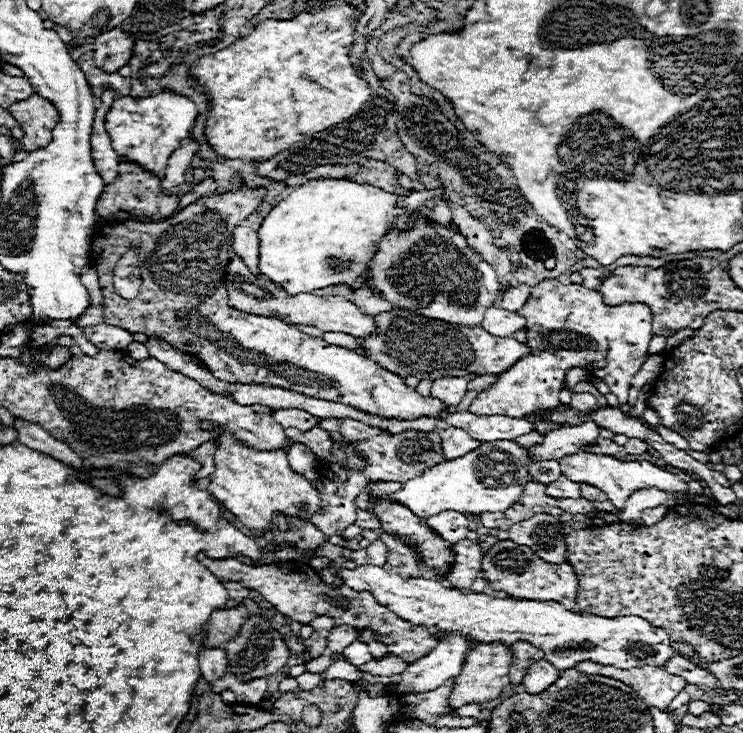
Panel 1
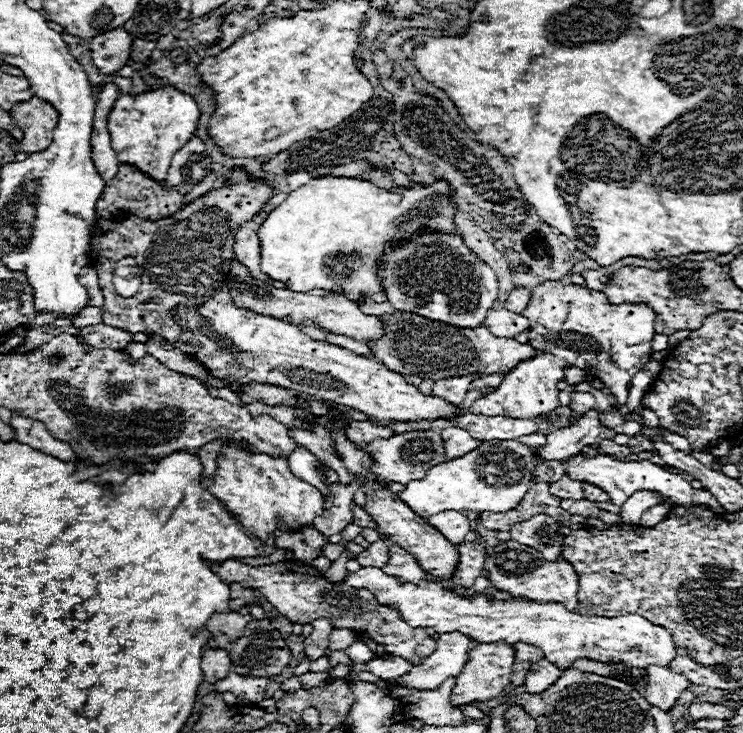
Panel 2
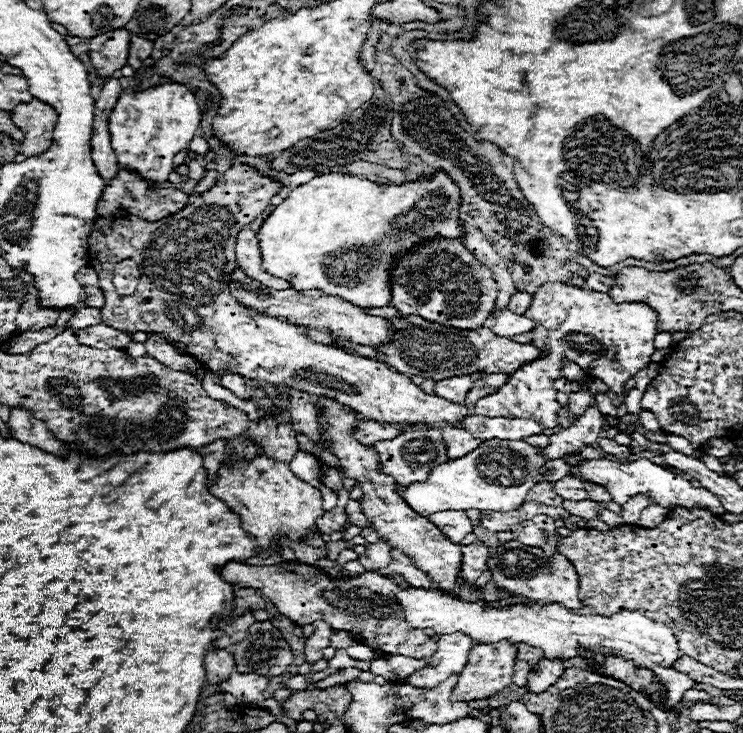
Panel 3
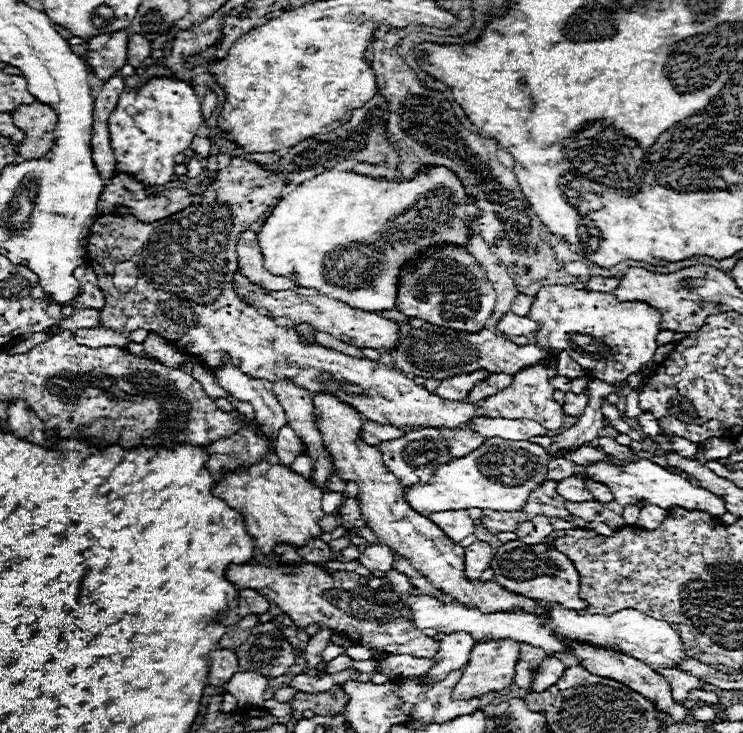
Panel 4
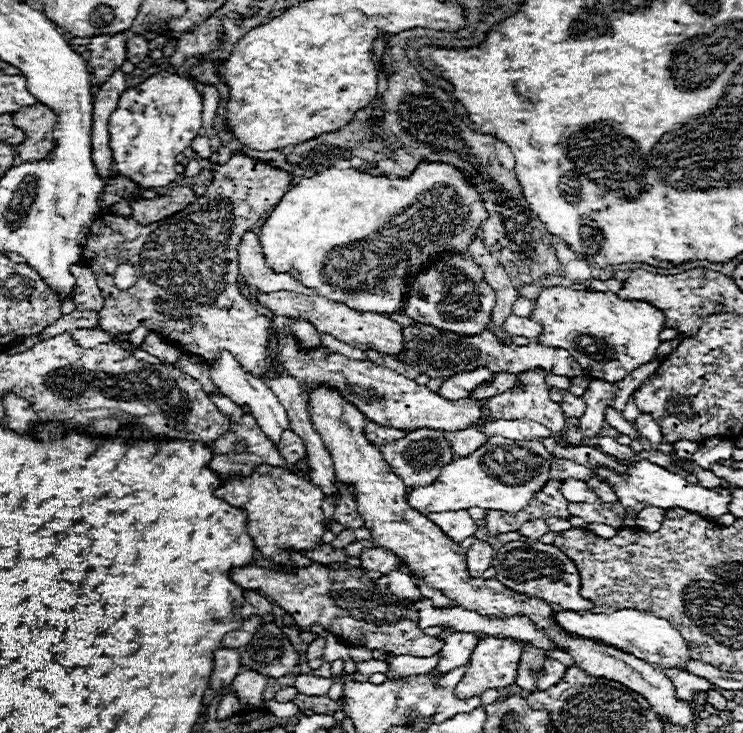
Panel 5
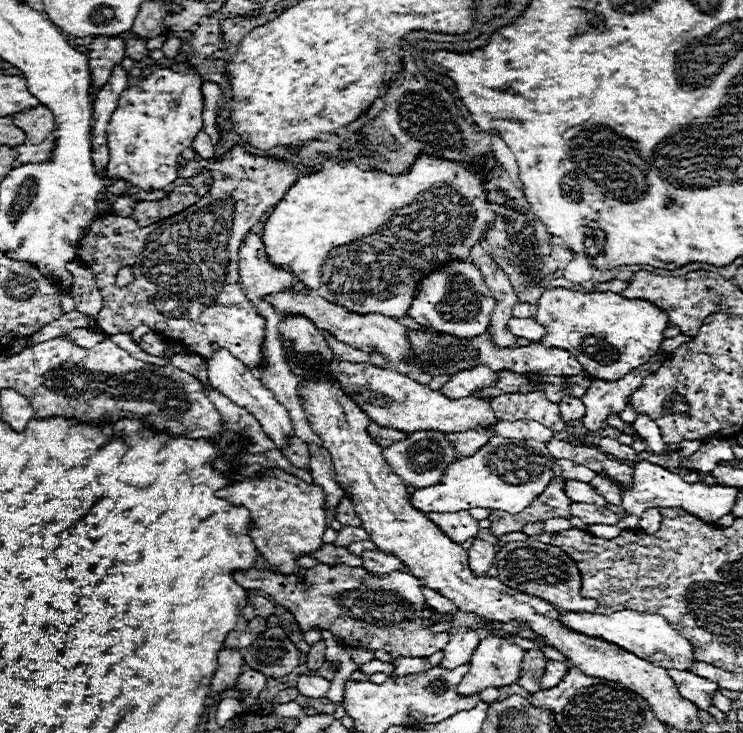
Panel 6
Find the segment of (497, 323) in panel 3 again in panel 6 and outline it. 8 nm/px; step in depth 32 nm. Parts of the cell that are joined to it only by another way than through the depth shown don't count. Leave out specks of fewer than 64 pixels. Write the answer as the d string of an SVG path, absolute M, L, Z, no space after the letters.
M510 318L508 328L510 328L510 332L514 336L522 336L522 338L526 338L530 342L536 342L536 344L540 344L542 338L544 338L544 334L546 334L544 326L540 326L534 318L522 318L522 320Z

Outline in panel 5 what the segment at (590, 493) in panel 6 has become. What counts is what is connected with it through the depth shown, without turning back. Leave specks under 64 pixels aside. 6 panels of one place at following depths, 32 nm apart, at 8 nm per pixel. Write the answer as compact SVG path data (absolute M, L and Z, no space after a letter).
M568 478L562 482L562 488L560 492L566 496L566 500L570 502L590 502L590 504L604 504L600 500L600 496L596 496L586 482L582 480L574 480L574 478Z

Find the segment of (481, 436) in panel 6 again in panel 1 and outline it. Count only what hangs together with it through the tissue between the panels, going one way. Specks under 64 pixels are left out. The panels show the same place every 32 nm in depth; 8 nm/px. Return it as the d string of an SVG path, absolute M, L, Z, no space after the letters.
M452 426L442 430L440 438L442 438L442 448L444 448L446 460L460 458L460 456L464 456L464 454L468 454L480 446L478 440L474 440L472 436L468 436L460 428L452 428Z

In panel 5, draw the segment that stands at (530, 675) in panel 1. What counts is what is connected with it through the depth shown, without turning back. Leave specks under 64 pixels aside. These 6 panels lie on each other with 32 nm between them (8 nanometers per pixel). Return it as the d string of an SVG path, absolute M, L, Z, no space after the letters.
M546 658L544 668L538 676L538 690L546 690L546 688L552 688L554 684L558 684L562 680L562 676L566 674L566 670L568 670L568 666L564 666L562 662Z

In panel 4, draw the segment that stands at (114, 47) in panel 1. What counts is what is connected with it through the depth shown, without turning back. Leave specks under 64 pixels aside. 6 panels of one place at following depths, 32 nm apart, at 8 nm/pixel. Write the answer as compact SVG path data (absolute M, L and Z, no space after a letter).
M126 30L114 34L100 34L88 42L88 64L96 78L106 82L116 70L126 64L128 34Z

